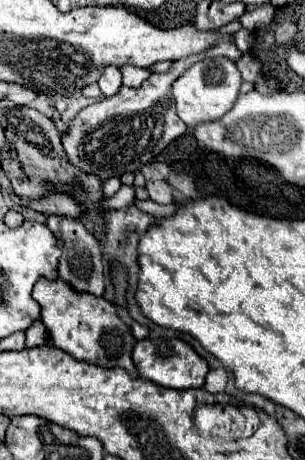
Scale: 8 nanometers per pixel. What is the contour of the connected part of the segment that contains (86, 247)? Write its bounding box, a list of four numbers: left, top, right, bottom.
[46,215,104,295]

